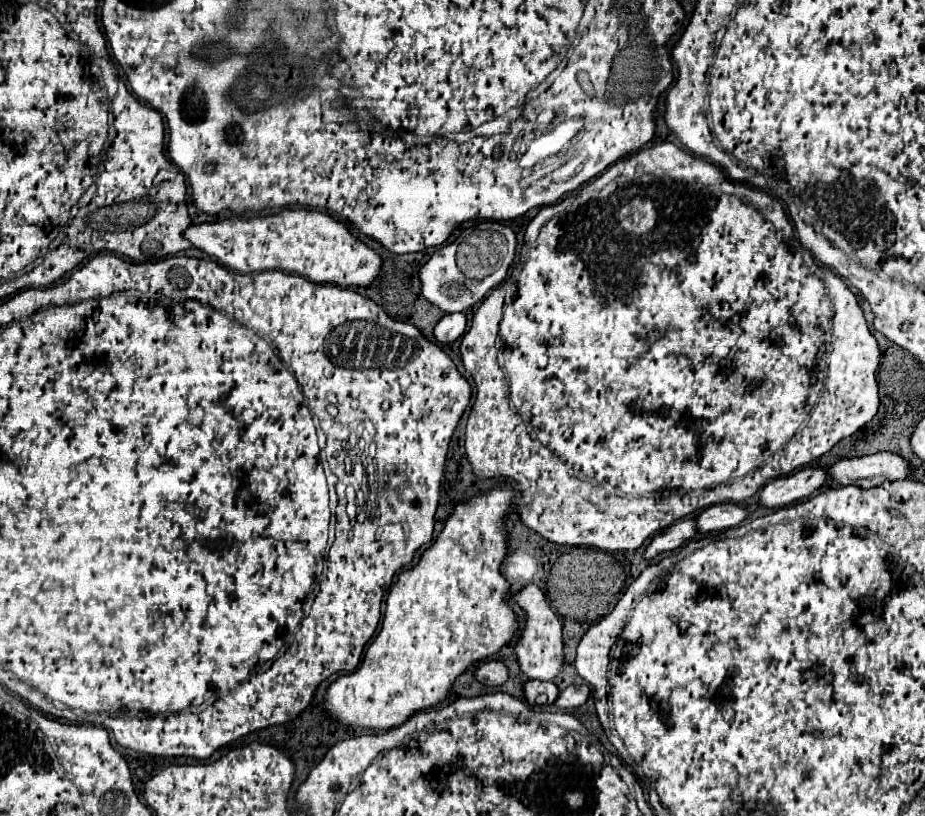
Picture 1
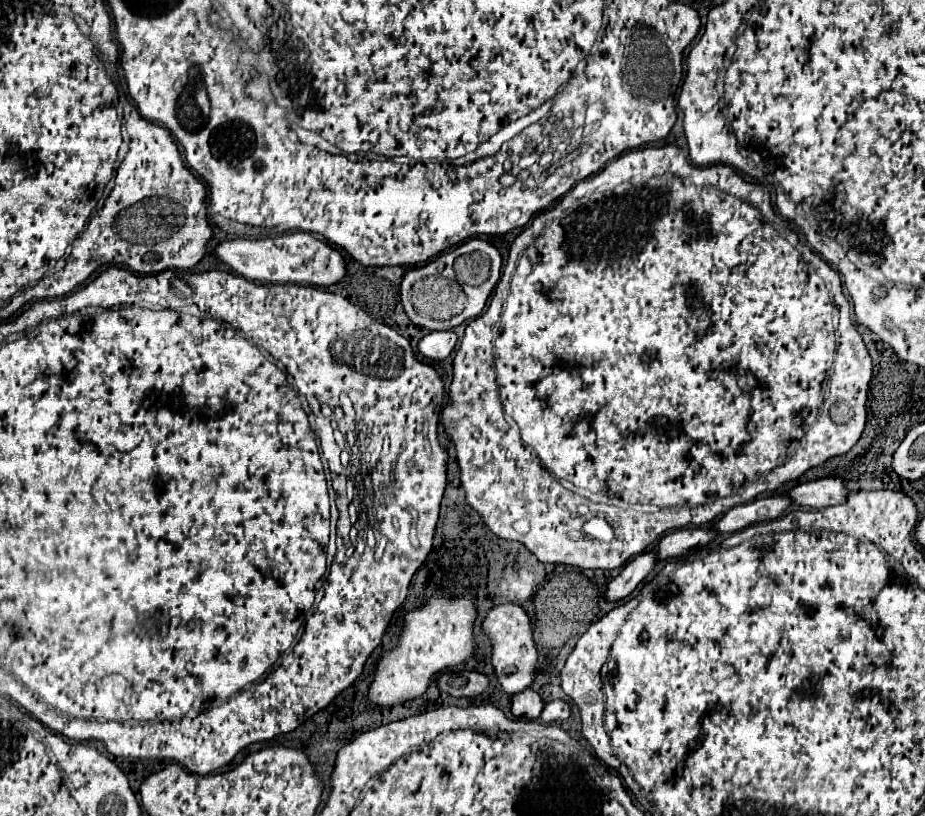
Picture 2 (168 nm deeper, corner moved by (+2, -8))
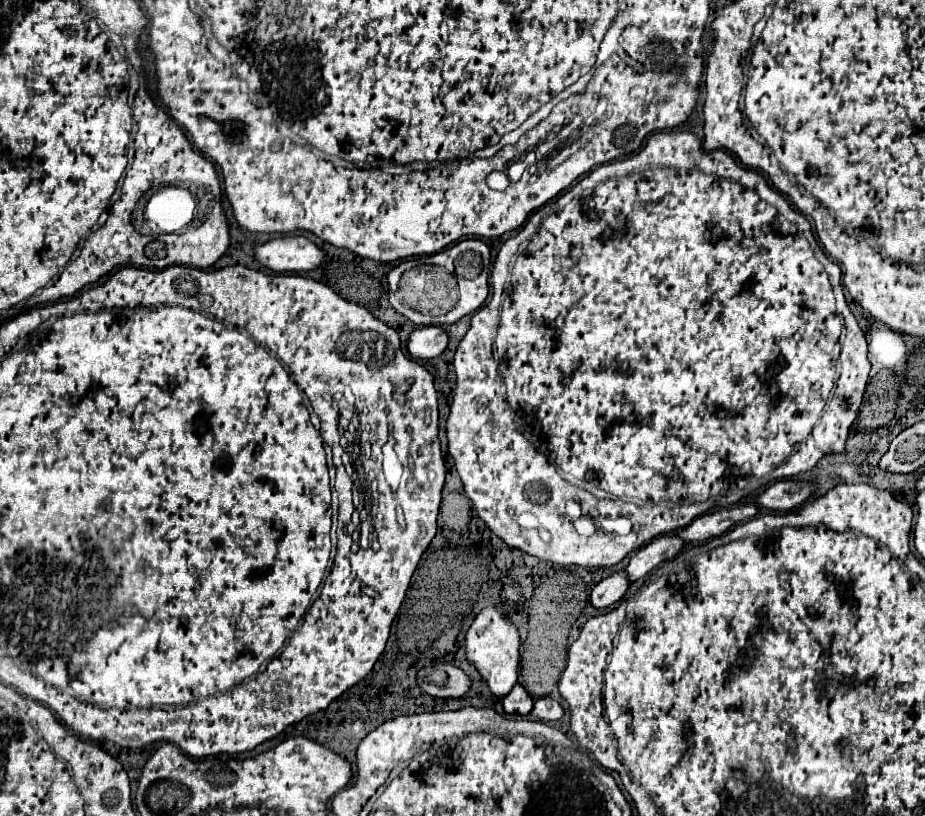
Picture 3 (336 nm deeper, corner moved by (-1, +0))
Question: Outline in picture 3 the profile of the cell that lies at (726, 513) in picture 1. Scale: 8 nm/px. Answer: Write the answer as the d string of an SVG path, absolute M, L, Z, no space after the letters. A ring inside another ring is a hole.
M672 534L658 536L658 540L652 540L650 544L640 548L630 558L624 572L626 572L630 582L636 582L642 576L646 576L654 566L658 566L660 562L674 558L682 548L684 548L684 542L678 540L678 536L672 536Z

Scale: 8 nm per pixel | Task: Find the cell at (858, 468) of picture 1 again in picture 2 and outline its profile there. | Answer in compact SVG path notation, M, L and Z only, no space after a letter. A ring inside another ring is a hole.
M827 476L827 478L811 480L811 482L791 488L789 496L791 496L793 504L809 506L809 508L825 508L825 506L847 502L849 490L847 490L847 482L843 478Z

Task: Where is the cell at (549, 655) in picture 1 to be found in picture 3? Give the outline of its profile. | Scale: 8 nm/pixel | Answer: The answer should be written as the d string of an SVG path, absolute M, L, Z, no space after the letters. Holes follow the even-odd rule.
M502 606L484 608L472 622L470 630L466 632L466 660L480 672L490 692L498 698L504 698L518 680L518 664L520 664L518 648L520 648L520 638L516 626L504 616Z

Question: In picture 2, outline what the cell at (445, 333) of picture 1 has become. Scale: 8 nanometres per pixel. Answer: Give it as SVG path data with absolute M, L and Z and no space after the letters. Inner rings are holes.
M453 330L429 332L419 342L419 352L429 360L445 360L457 344L457 334Z

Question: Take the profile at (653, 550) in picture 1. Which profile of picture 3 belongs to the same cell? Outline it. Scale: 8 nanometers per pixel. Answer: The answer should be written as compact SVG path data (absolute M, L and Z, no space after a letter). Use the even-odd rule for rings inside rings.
M624 572L612 574L610 578L606 578L606 580L602 580L600 584L594 586L594 590L590 594L590 604L598 610L610 608L612 604L616 604L626 594L628 586L630 586L630 582L624 576Z

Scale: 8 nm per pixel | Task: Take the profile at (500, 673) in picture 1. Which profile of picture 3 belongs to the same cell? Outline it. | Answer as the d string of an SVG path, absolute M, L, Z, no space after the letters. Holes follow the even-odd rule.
M452 664L424 666L416 672L416 684L434 698L460 698L470 688L470 678Z

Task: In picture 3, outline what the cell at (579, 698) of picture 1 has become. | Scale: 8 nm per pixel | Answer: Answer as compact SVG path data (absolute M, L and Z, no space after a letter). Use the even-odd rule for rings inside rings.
M548 696L548 698L538 698L534 702L534 708L532 708L530 716L534 720L546 720L546 722L548 720L560 720L564 716L564 710L562 710L562 706L556 700L552 700Z

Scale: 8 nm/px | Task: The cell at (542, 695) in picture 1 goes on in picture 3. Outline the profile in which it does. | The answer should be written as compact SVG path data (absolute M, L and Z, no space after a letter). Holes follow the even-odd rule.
M516 684L516 688L502 700L502 708L506 714L526 716L526 714L530 714L532 706L534 706L532 696L520 684Z

